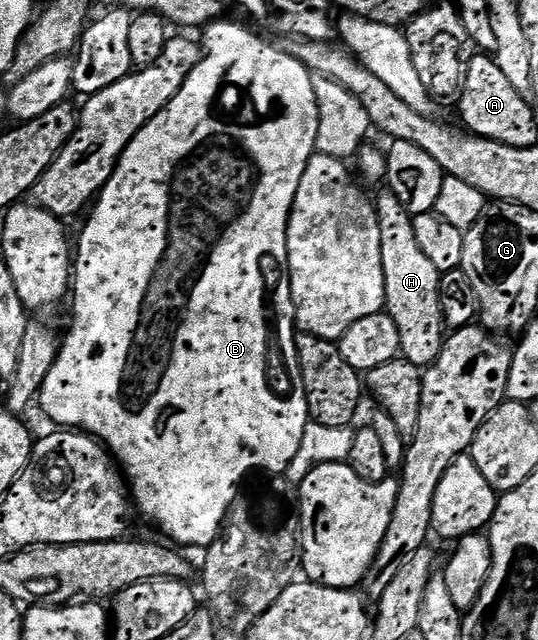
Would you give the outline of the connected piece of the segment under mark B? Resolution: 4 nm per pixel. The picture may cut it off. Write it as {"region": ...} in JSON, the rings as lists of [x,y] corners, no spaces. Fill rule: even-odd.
{"region":[[[218,19],[204,30],[203,45],[207,52],[195,71],[187,75],[175,99],[171,99],[171,103],[167,103],[167,107],[159,111],[159,115],[155,115],[155,119],[151,119],[151,123],[147,123],[135,139],[131,139],[117,160],[111,179],[101,188],[84,218],[85,226],[81,229],[77,245],[75,241],[75,260],[71,265],[73,326],[66,337],[64,334],[61,350],[39,394],[39,406],[57,424],[54,426],[96,437],[116,458],[124,480],[131,486],[131,501],[136,512],[138,509],[147,520],[154,521],[170,537],[166,538],[178,546],[212,545],[221,533],[225,516],[239,496],[237,488],[241,480],[252,469],[277,473],[273,475],[284,474],[291,459],[299,455],[303,431],[307,431],[311,423],[297,358],[297,338],[292,332],[289,334],[289,325],[291,329],[294,320],[287,227],[291,207],[295,203],[295,191],[299,191],[299,179],[303,179],[303,171],[307,171],[307,163],[317,148],[319,107],[313,86],[314,74],[284,48],[277,46],[276,49],[247,26],[225,20]],[[272,353],[277,353],[277,373],[281,376],[278,381],[276,371],[269,369]]]}

